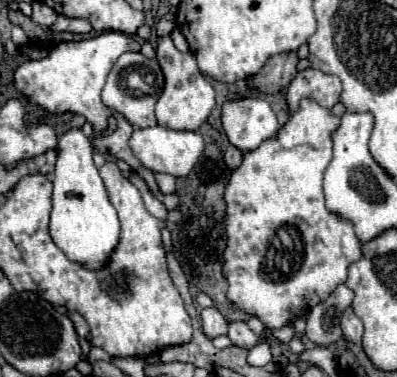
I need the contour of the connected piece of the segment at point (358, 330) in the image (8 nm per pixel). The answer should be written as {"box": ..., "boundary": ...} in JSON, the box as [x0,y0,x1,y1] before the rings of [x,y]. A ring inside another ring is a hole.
{"box":[340,307,362,343],"boundary":[[[352,307],[344,309],[342,319],[340,319],[340,325],[342,325],[344,337],[346,337],[348,341],[360,343],[360,339],[362,339],[362,321],[360,321],[360,317],[356,317],[356,313],[352,311]]]}

